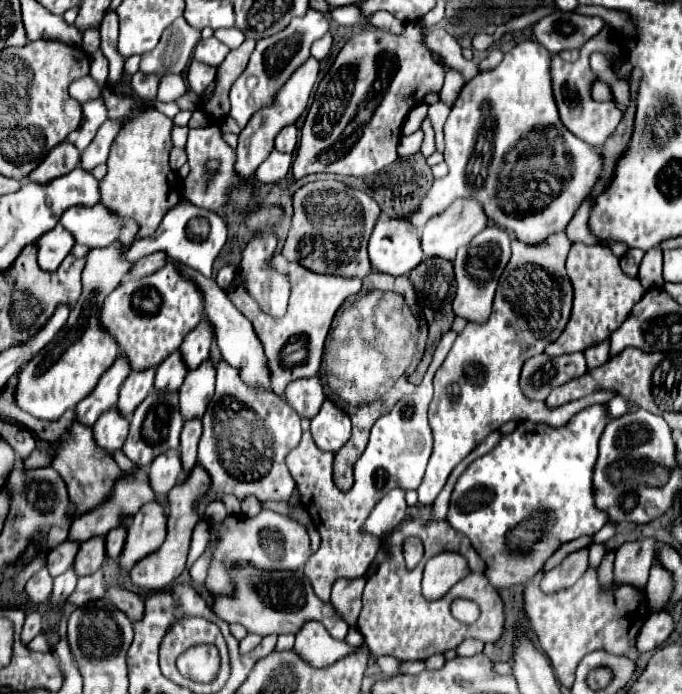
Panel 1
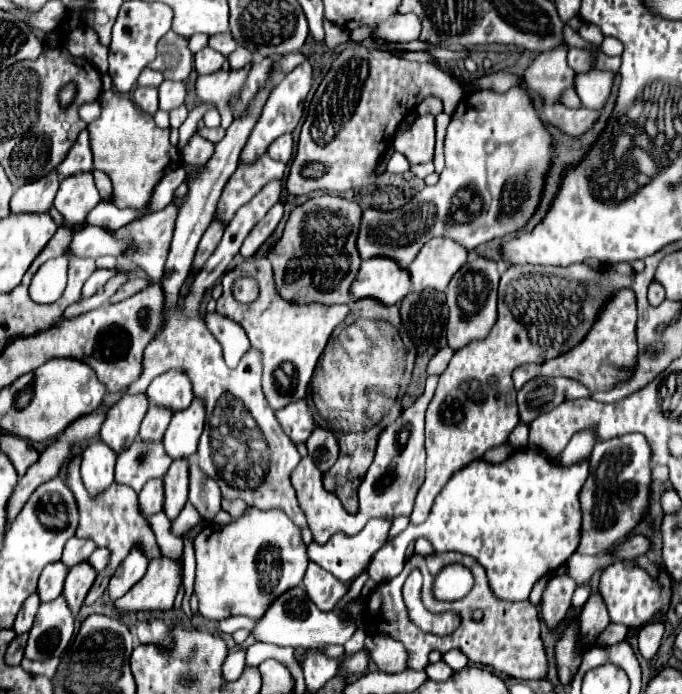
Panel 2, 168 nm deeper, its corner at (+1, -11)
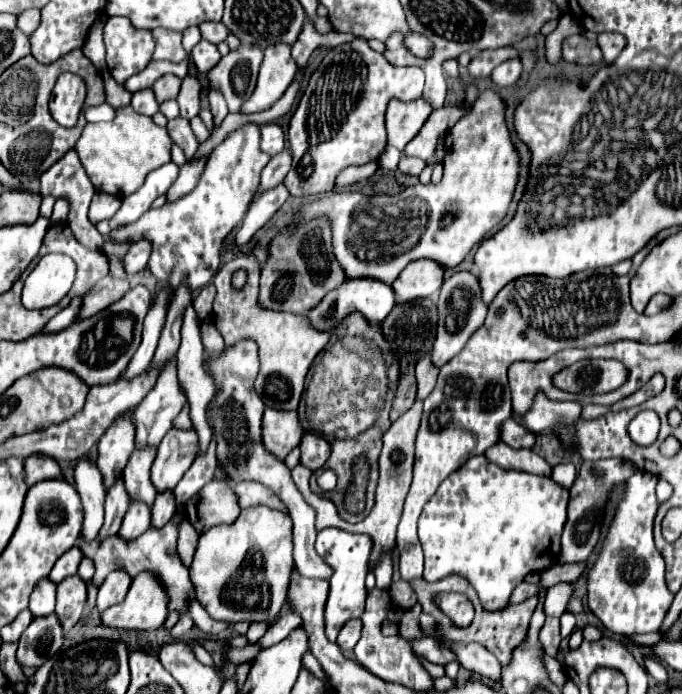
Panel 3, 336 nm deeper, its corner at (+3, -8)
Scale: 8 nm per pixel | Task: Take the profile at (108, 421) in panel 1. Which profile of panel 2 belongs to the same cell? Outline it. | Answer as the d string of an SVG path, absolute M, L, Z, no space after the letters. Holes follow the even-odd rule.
M92 440L84 450L80 472L82 472L84 486L90 488L92 496L112 484L116 458L118 454L114 454L110 446L102 444L102 440Z

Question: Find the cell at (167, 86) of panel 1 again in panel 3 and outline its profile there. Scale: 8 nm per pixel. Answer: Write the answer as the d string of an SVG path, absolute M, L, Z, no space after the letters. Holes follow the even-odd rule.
M162 75L154 85L152 85L152 91L156 95L156 101L162 103L162 101L168 101L168 99L176 99L178 97L178 91L180 91L180 79L176 75Z

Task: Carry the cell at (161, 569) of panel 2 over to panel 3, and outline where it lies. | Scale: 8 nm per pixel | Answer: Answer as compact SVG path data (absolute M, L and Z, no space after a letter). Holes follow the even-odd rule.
M152 573L136 575L126 599L100 615L102 623L118 631L154 631L162 627L168 613L168 597L154 579Z

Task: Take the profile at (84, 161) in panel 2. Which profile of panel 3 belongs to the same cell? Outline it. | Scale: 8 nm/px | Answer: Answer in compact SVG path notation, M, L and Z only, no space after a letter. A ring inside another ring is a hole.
M72 149L68 155L64 155L56 165L52 165L52 169L48 169L42 177L40 177L40 195L52 195L54 199L66 199L68 201L68 223L70 229L76 233L76 237L80 237L80 241L84 241L84 245L88 245L88 249L100 249L104 245L104 237L98 233L98 229L88 221L88 205L92 195L96 193L96 189L92 189L92 183L88 183L88 177L80 165L80 159L76 157L76 151Z

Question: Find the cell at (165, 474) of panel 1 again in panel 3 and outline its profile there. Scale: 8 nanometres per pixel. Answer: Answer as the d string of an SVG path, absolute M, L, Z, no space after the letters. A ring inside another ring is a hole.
M140 501L136 505L130 505L128 513L124 515L118 537L124 539L124 541L134 541L136 537L140 537L150 527L148 517L150 517L150 507L148 505L144 505Z

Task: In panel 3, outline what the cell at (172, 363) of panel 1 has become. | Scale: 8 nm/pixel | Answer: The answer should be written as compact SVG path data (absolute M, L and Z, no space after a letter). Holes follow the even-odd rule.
M136 449L132 457L128 459L128 465L124 469L124 487L130 497L130 503L142 501L148 507L152 507L156 493L152 493L152 481L148 477L152 457L156 457L156 449Z

